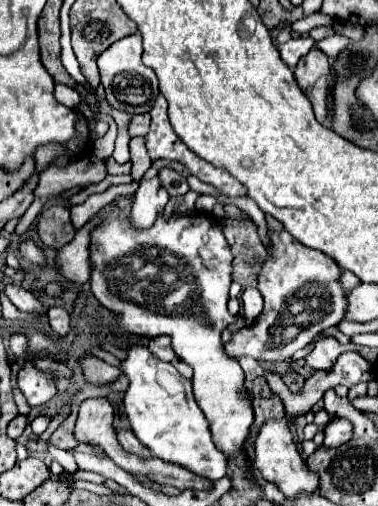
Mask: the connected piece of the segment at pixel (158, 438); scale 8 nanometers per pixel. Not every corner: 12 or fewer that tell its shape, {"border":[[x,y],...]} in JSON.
{"border":[[133,347],[125,411],[155,457],[227,473],[189,379]]}

